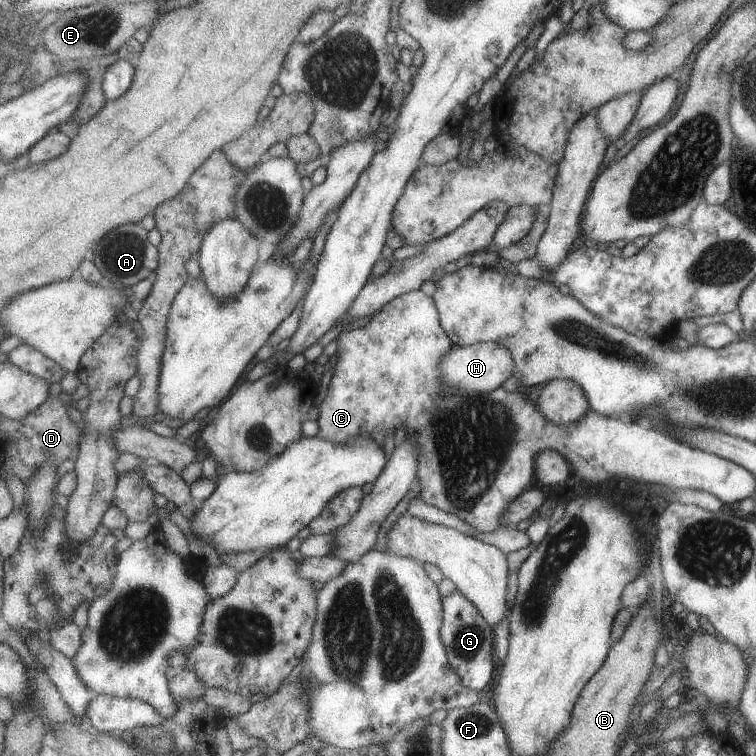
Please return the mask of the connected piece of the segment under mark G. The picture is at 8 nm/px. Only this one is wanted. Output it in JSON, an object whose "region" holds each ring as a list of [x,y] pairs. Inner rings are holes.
{"region":[[[456,590],[449,596],[441,598],[442,622],[439,630],[439,639],[443,644],[446,660],[449,662],[451,669],[459,676],[459,681],[463,684],[463,687],[478,693],[486,688],[485,686],[487,686],[491,678],[491,672],[493,672],[493,658],[491,658],[491,652],[495,645],[493,642],[493,628],[487,625],[487,622],[479,615],[475,606]]]}

